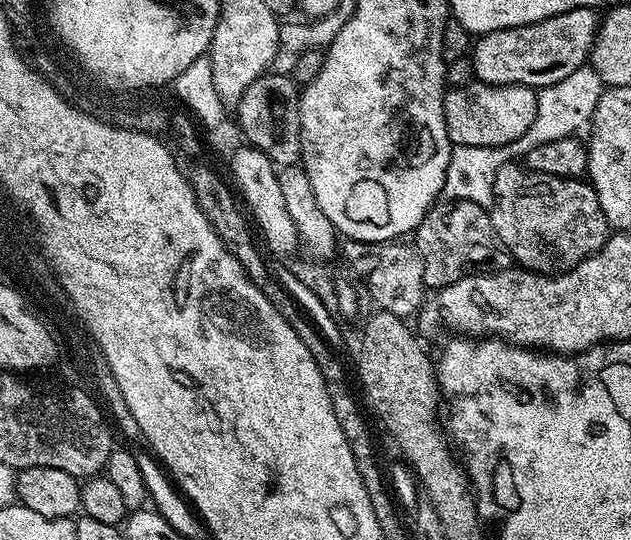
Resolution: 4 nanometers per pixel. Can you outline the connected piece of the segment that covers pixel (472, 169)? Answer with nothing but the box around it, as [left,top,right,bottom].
[442,64,605,207]

